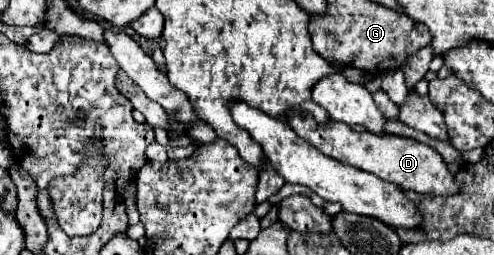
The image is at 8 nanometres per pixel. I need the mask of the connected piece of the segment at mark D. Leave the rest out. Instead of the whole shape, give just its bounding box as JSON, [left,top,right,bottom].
[288,112,460,196]

